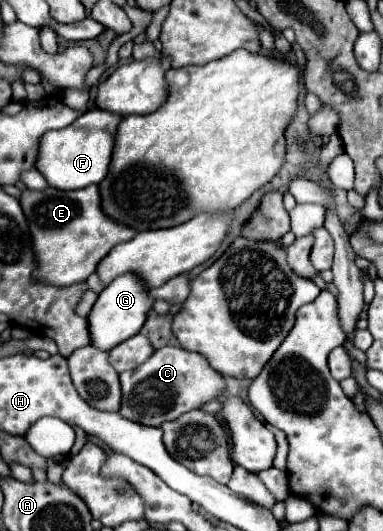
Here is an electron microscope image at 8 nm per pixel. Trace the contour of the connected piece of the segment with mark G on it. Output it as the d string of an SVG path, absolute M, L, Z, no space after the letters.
M132 274L118 276L112 284L104 288L104 292L98 294L98 300L92 306L92 312L88 316L88 332L92 336L92 346L108 352L116 344L138 334L150 308L152 308L152 300L148 298L148 292L138 280L138 276L132 276Z

